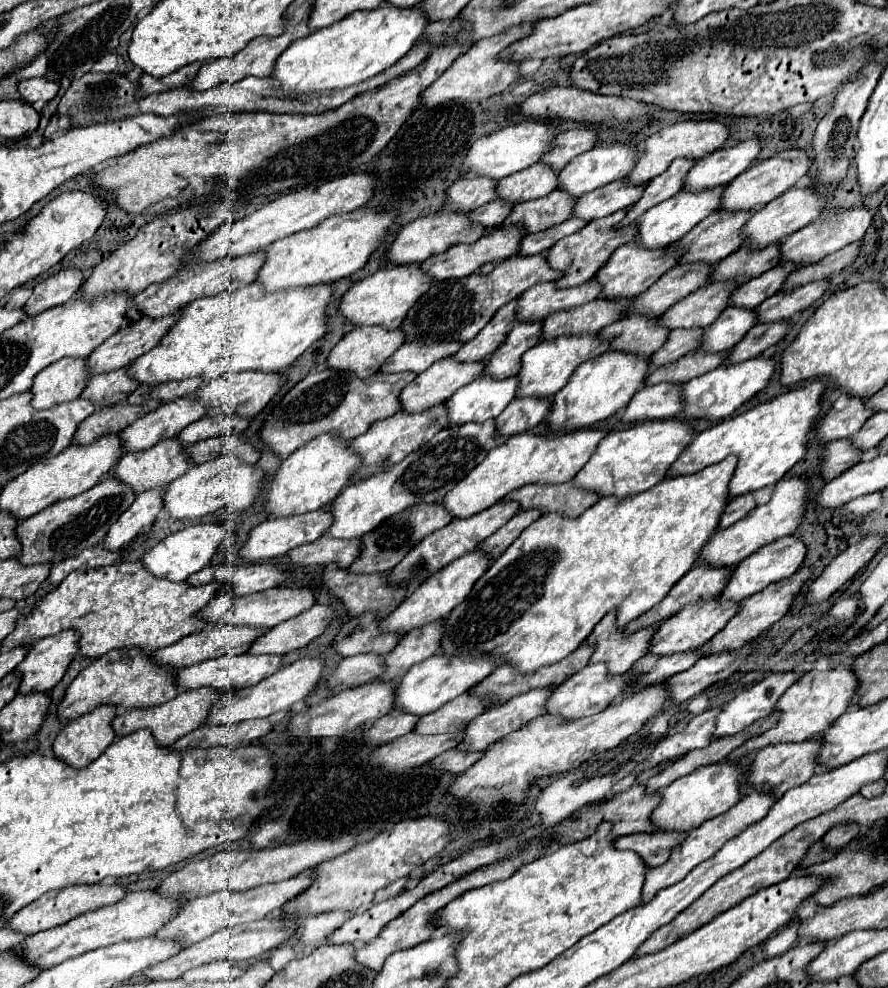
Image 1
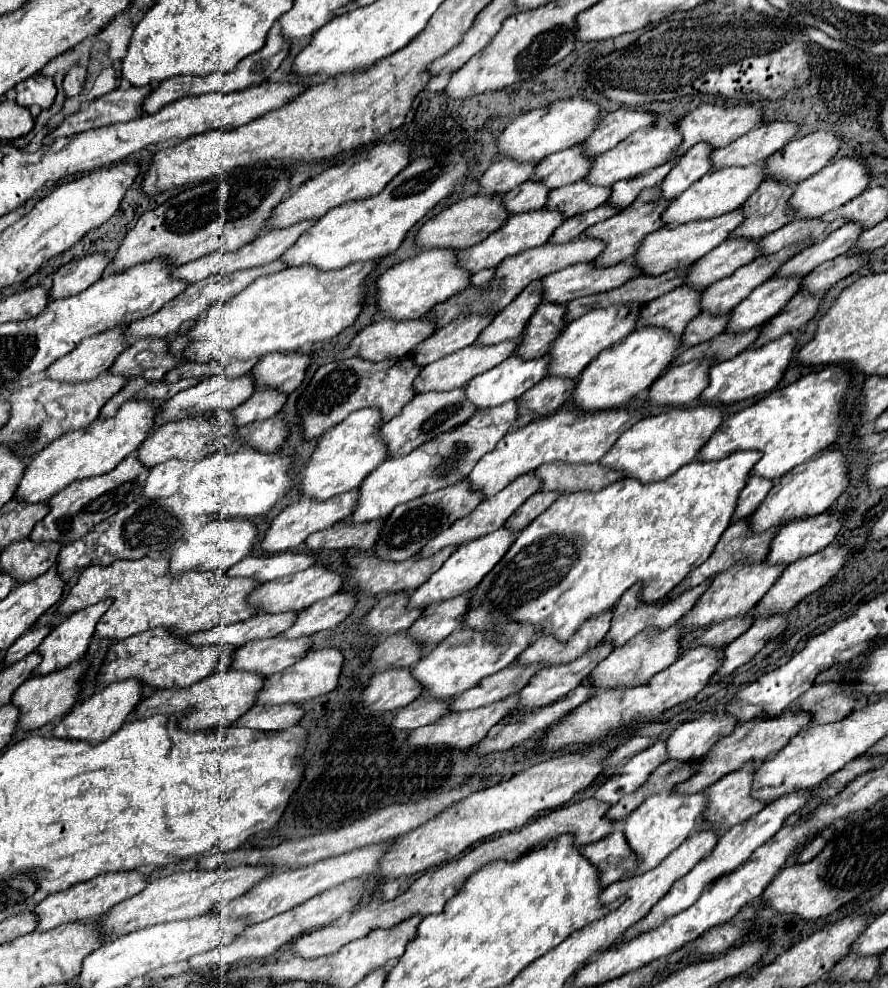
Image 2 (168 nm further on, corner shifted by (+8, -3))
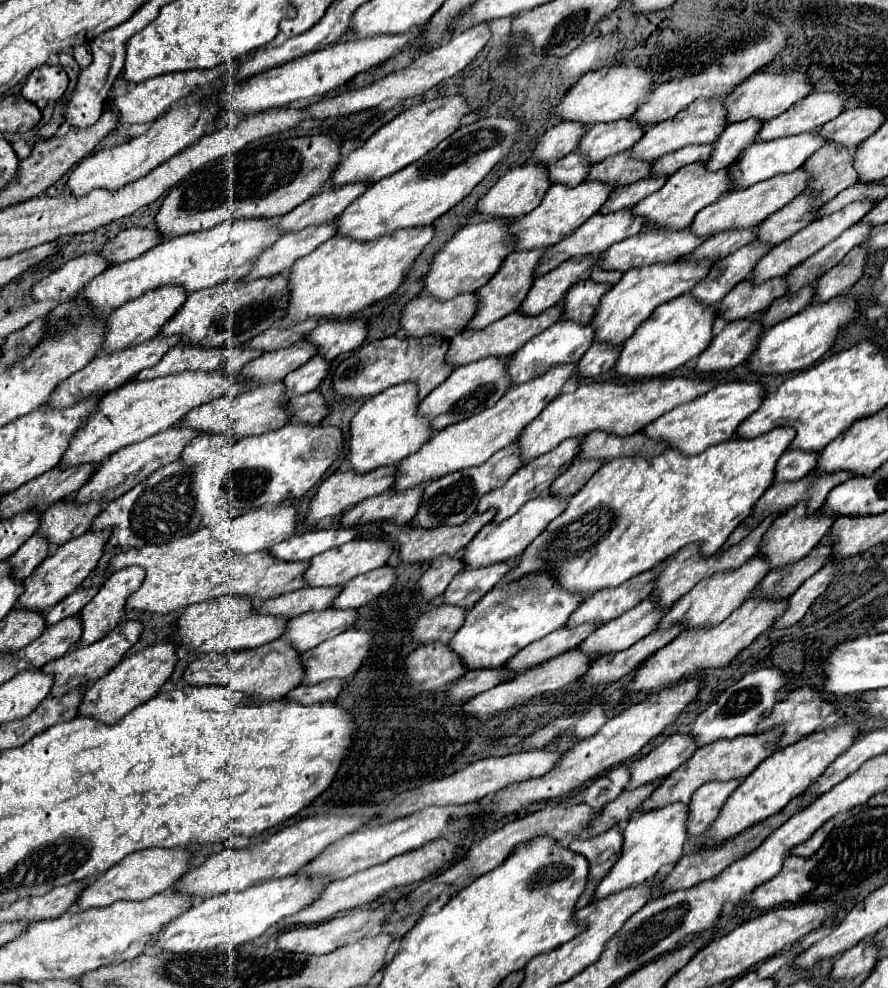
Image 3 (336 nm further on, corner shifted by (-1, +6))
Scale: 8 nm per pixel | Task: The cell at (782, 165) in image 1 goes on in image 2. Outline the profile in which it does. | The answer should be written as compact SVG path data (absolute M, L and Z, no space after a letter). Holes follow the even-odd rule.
M815 131L787 143L779 153L767 159L767 177L799 183L831 163L841 147L841 135L833 131Z

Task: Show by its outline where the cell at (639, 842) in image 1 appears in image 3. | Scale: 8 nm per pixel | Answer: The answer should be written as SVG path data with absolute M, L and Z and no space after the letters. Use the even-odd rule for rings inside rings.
M620 826L610 828L608 832L594 836L594 838L570 842L570 850L582 854L590 864L588 884L586 884L586 890L580 896L576 908L584 908L594 900L594 892L596 892L600 880L610 872L610 868L616 864L620 852L622 852L622 842L624 842L624 832Z

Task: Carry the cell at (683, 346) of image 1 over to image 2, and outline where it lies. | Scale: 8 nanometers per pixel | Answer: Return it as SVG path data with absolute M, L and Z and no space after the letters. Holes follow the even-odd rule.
M701 313L697 315L691 325L687 325L681 341L683 347L693 347L703 341L709 341L711 337L717 337L727 329L729 323L729 313L727 315L711 315L711 313Z

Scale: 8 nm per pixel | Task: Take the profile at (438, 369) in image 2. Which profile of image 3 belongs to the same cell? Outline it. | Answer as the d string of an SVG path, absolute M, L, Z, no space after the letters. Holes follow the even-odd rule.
M552 306L548 310L544 310L538 316L522 316L520 312L512 312L504 318L500 318L500 322L490 324L488 328L482 330L474 330L474 332L460 332L458 336L454 336L450 340L450 350L446 354L446 362L452 364L454 368L458 366L466 366L470 362L482 360L482 358L508 358L512 356L516 350L520 350L530 338L534 338L536 334L544 332L546 328L550 328L552 324L556 324L560 320L560 306Z

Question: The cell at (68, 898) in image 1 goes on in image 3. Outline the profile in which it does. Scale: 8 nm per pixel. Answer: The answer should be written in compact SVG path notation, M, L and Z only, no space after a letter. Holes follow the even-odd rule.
M150 848L132 852L128 858L120 860L120 864L114 864L108 872L104 872L100 878L92 880L76 900L76 910L86 910L94 906L108 906L118 900L146 900L150 896L156 896L164 890L168 890L176 878L180 878L186 872L186 862L190 860L190 852L182 848Z

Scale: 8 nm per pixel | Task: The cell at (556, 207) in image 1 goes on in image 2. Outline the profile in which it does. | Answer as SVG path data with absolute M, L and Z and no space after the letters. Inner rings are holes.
M577 181L549 193L547 209L559 209L567 217L591 211L599 205L605 205L611 197L611 187L597 187L587 181Z

